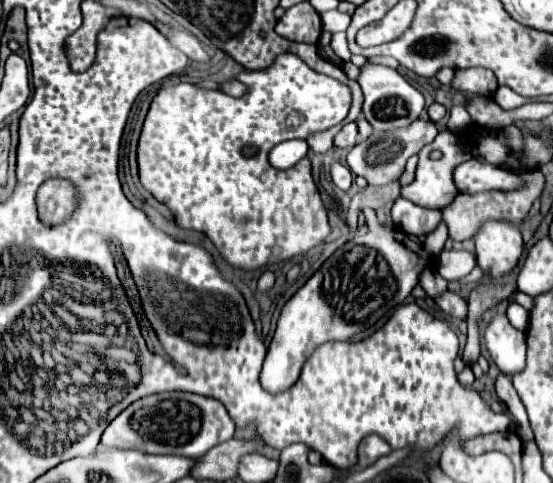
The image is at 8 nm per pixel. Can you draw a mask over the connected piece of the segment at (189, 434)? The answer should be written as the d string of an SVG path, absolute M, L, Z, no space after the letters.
M161 392L125 408L105 428L101 442L111 448L133 448L145 454L173 454L197 460L209 448L231 440L233 432L235 424L219 400L189 392Z

